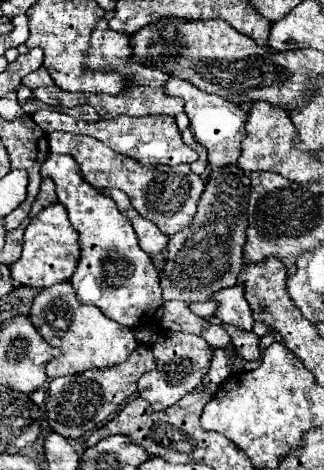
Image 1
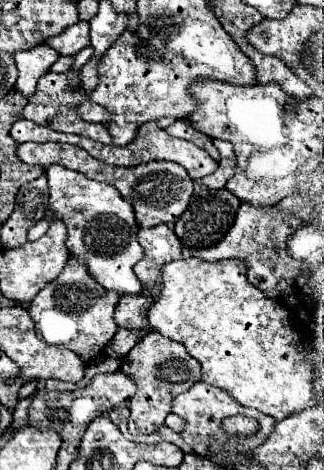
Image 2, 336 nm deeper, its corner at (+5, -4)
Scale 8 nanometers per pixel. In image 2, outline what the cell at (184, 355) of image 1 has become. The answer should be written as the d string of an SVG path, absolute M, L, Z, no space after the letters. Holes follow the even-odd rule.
M149 332L139 344L131 348L131 352L123 358L121 370L131 374L137 384L135 398L129 400L129 432L131 434L151 434L159 426L163 426L167 414L171 412L171 402L177 394L189 390L193 384L201 382L201 364L187 354L185 346L179 342L171 342L159 332Z

